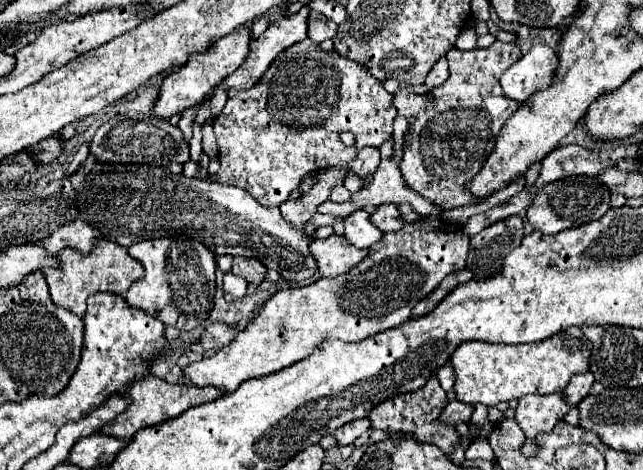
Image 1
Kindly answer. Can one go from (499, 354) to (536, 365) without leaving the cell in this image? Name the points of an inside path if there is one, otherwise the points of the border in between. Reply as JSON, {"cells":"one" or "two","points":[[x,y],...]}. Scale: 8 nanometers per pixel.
{"cells":"one","points":[[511,371]]}

